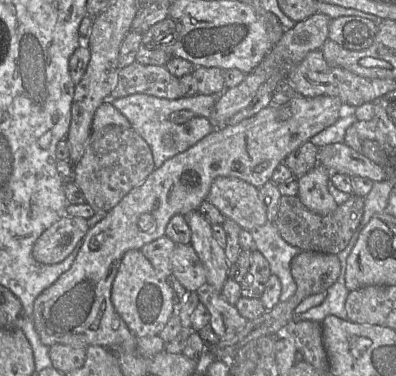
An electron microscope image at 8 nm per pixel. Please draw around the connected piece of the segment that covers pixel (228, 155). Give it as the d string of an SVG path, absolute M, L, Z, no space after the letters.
M295 95L281 106L272 104L236 125L215 129L186 151L166 160L141 184L131 189L113 209L107 212L104 219L88 230L71 268L35 299L33 323L41 342L48 347L54 344L73 347L91 345L117 347L119 350L134 354L136 335L121 319L111 300L112 283L124 254L129 250L141 250L145 244L164 236L166 226L174 215L186 215L198 210L202 202L207 199L211 184L217 177L239 178L260 188L271 180L274 170L284 162L288 154L333 125L343 115L344 110L344 103L337 97Z

